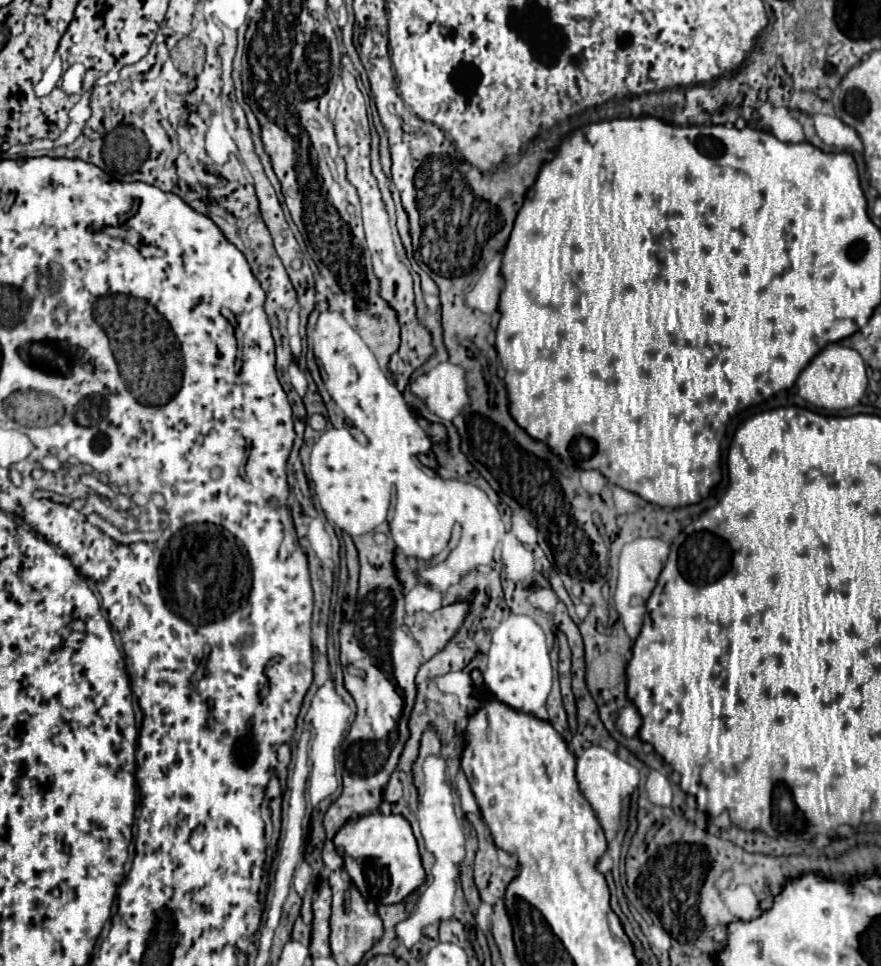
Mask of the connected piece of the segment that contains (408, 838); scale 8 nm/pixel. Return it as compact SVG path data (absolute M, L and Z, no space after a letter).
M367 814L357 822L347 822L335 836L335 848L345 860L345 868L363 898L375 904L397 904L425 882L417 840L411 824L397 814Z

